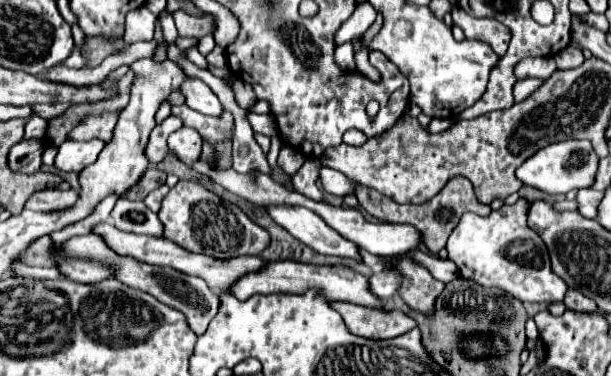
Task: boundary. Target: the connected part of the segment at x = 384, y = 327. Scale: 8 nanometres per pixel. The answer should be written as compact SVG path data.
M335 301L333 309L343 317L345 325L361 337L367 339L393 339L417 327L417 323L403 311L385 309L365 309L353 303Z

